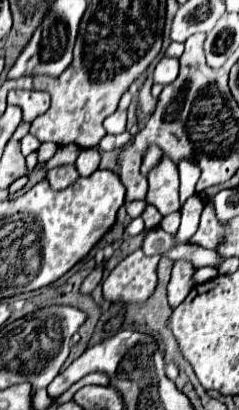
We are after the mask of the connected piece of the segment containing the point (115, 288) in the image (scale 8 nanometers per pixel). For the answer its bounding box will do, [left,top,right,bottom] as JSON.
[104,249,158,301]

